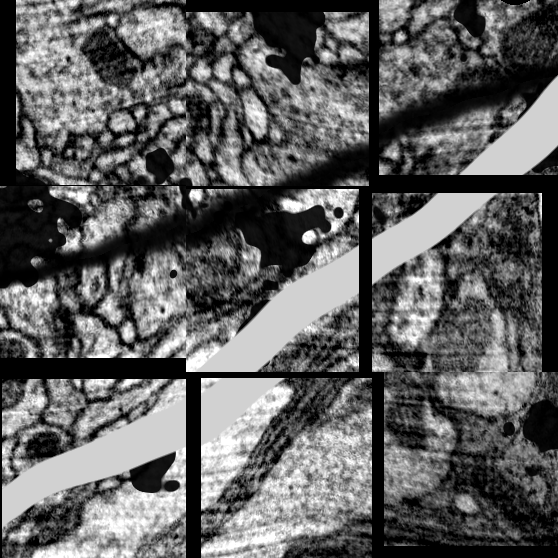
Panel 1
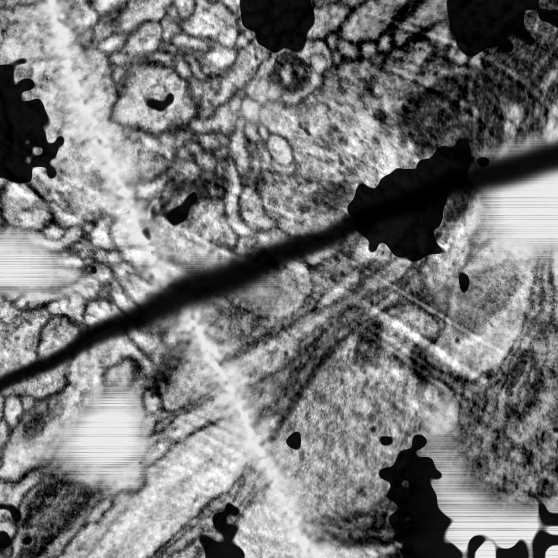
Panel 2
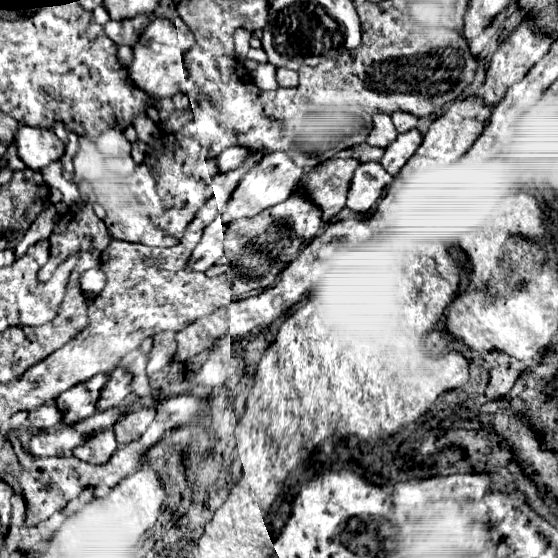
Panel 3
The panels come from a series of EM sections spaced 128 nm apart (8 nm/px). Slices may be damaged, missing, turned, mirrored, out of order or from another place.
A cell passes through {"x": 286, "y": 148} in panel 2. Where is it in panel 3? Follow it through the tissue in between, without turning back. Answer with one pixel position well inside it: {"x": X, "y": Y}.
{"x": 286, "y": 78}

